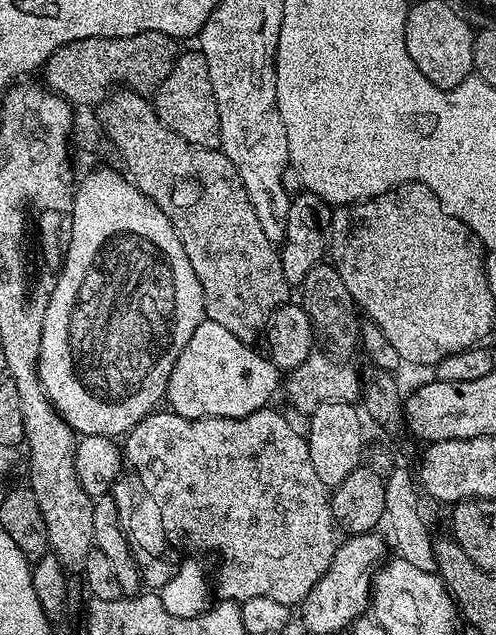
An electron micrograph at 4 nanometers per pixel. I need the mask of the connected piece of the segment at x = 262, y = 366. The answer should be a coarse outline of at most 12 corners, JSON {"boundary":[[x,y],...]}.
{"boundary":[[203,318],[166,372],[186,419],[244,419],[281,372]]}

